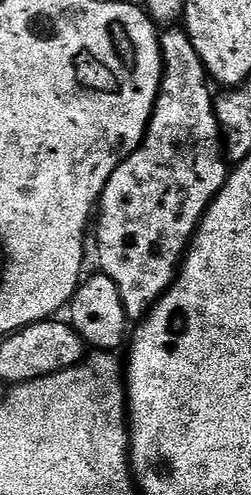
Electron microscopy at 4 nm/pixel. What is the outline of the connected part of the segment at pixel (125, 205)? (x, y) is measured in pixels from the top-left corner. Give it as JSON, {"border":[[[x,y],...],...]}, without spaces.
{"border":[[[167,27],[159,37],[164,75],[161,76],[160,93],[156,95],[156,109],[152,111],[148,133],[134,154],[125,158],[108,179],[100,195],[98,219],[94,224],[96,252],[100,255],[99,271],[118,286],[118,294],[122,294],[124,309],[132,322],[145,319],[152,305],[171,288],[205,212],[213,207],[216,195],[224,189],[230,175],[230,164],[220,153],[222,129],[216,119],[214,95],[208,89],[210,80],[204,63],[183,27]]]}

